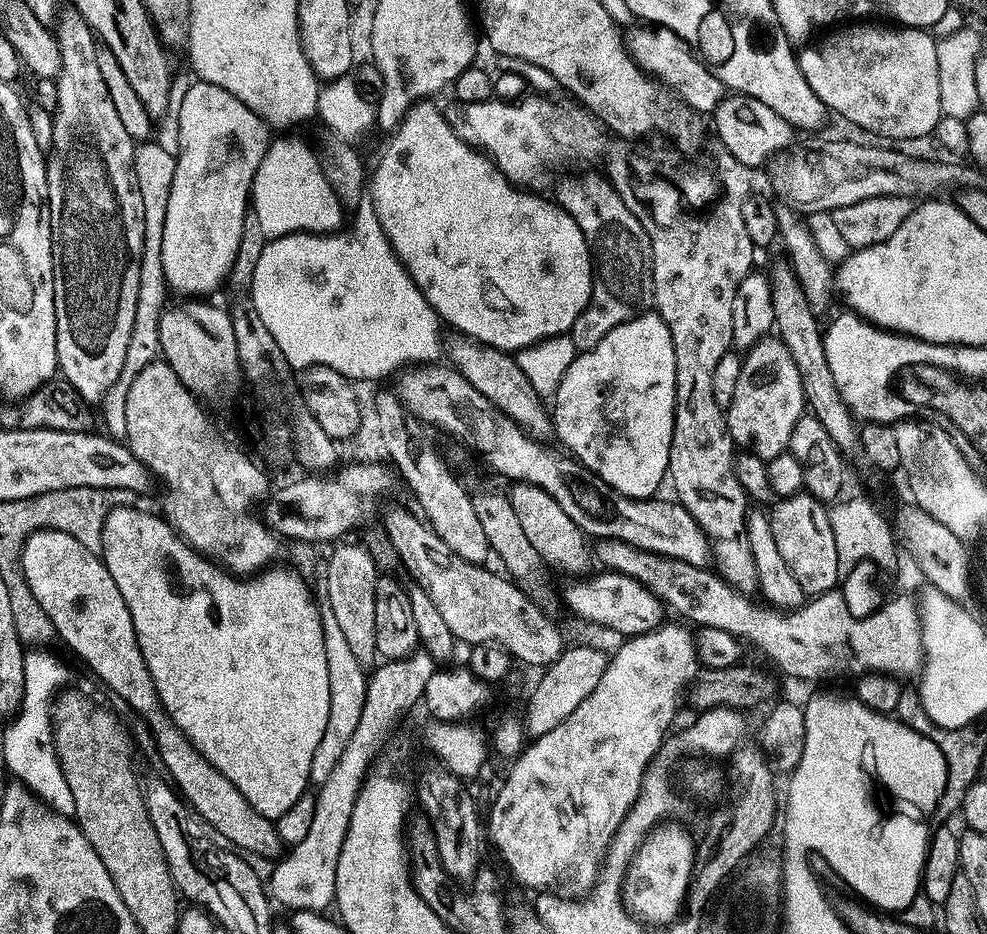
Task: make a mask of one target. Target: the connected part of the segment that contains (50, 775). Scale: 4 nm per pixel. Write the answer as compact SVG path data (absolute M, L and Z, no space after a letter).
M28 650L24 654L24 697L20 703L20 711L11 717L8 729L4 732L4 764L13 772L15 779L36 797L63 816L71 817L76 810L74 794L70 794L70 786L66 786L66 778L62 774L60 759L56 757L56 743L52 733L52 706L58 693L68 680L68 668L52 652L48 650Z

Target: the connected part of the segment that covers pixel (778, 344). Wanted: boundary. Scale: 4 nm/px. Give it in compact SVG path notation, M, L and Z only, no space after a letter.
M775 335L761 336L755 346L743 353L734 402L726 410L733 445L753 452L760 460L770 461L788 451L790 434L794 434L794 426L805 412L802 382L790 350Z

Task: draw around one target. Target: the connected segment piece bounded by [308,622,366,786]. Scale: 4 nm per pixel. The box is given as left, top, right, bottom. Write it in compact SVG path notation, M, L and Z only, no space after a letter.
M328 622L323 625L323 629L326 662L330 672L330 714L326 722L326 730L322 734L322 742L318 742L318 750L314 750L314 758L310 762L308 779L316 786L326 782L326 778L330 778L330 770L334 770L334 766L338 764L338 758L342 758L342 750L346 750L350 738L354 738L354 730L358 730L358 722L362 718L366 687L365 673L352 673L352 668L354 669L352 653L343 642L337 642L340 635L338 626Z

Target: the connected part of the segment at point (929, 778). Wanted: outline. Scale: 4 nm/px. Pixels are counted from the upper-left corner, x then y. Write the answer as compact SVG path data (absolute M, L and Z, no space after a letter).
M816 694L803 705L803 750L802 758L791 771L788 792L786 794L786 806L782 808L782 834L784 836L784 852L814 852L818 854L831 868L831 870L844 880L856 893L859 899L872 905L875 909L899 913L898 910L906 909L919 895L925 862L925 854L928 852L930 839L930 827L926 822L926 816L937 811L938 802L945 790L948 781L948 764L945 761L944 752L939 743L916 732L907 724L901 723L895 717L885 713L874 712L854 696L838 696L836 694Z

